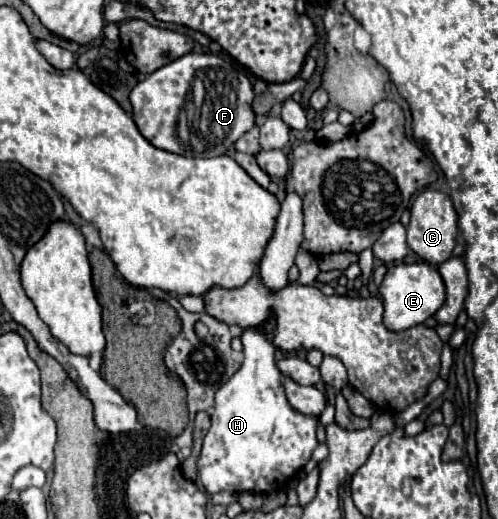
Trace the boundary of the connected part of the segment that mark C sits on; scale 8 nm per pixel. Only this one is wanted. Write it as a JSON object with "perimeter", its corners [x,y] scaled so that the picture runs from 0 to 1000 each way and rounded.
{"perimeter":[[[849,366],[825,397],[825,428],[817,435],[817,474],[853,505],[882,513],[906,497],[918,459],[918,408],[898,374],[882,366]]]}

